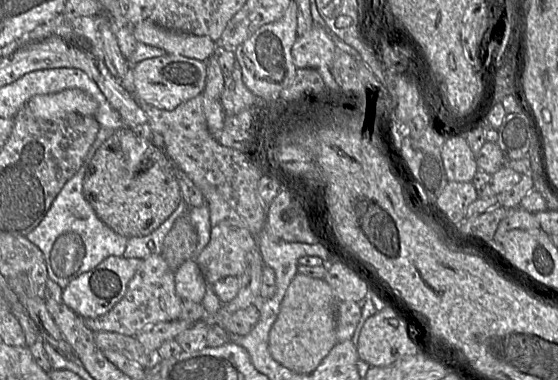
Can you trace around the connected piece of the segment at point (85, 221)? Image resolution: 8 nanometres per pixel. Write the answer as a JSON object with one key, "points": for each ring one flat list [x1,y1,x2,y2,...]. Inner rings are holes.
{"points":[[100,127,97,137,81,168,56,196,44,219,35,229,26,235,26,238,43,253,48,278,59,284,63,289,72,280,93,269,109,256,122,256,124,258,143,260,151,255,161,255,166,235,174,222,184,213,189,214,191,224,197,233,196,256,209,242,210,218,208,206,204,204,201,207,189,208,182,199,176,210,156,230,147,236,126,238,113,231,100,220,84,196,83,182,87,167,97,150,115,132,111,128]]}

